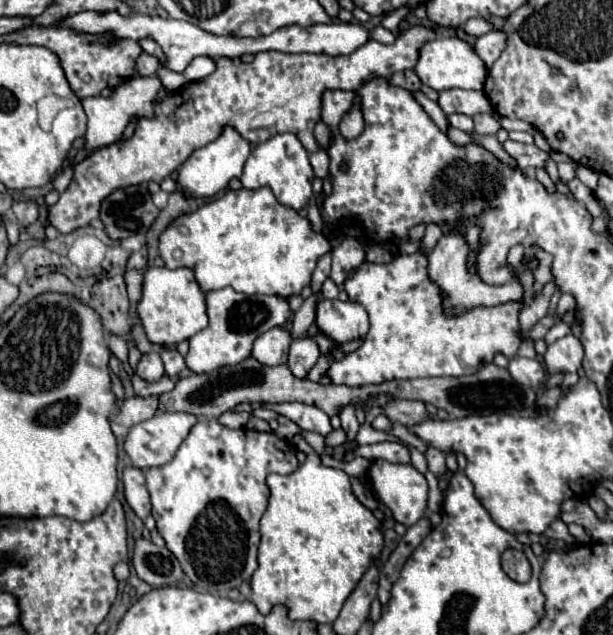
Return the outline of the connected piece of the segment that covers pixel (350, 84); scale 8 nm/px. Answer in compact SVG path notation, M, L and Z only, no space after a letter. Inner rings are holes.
M410 25L406 31L400 31L396 35L396 41L390 45L378 43L374 39L368 39L362 47L358 47L350 55L314 55L314 53L300 53L300 55L290 55L290 53L278 53L278 51L264 51L254 57L252 63L240 63L234 65L232 59L218 59L216 61L216 71L200 81L192 81L186 87L178 89L182 93L172 93L168 95L162 103L156 105L156 115L152 119L142 117L138 121L136 133L128 141L120 141L114 145L108 145L104 149L94 151L90 157L80 161L74 169L74 177L68 185L68 189L60 195L58 203L48 207L48 217L46 225L52 225L60 233L72 233L78 227L86 227L92 219L98 217L100 203L116 191L118 187L128 187L128 185L140 185L144 181L156 181L160 183L162 179L170 177L172 171L176 171L184 161L200 147L208 145L214 141L224 125L234 127L248 143L264 143L276 133L294 133L306 151L314 153L318 151L318 143L312 135L314 125L320 121L320 95L324 89L344 89L344 91L356 91L362 87L362 83L374 79L374 77L390 77L398 69L412 69L420 57L420 49L424 43L434 41L438 37L436 29L428 29L424 25Z

